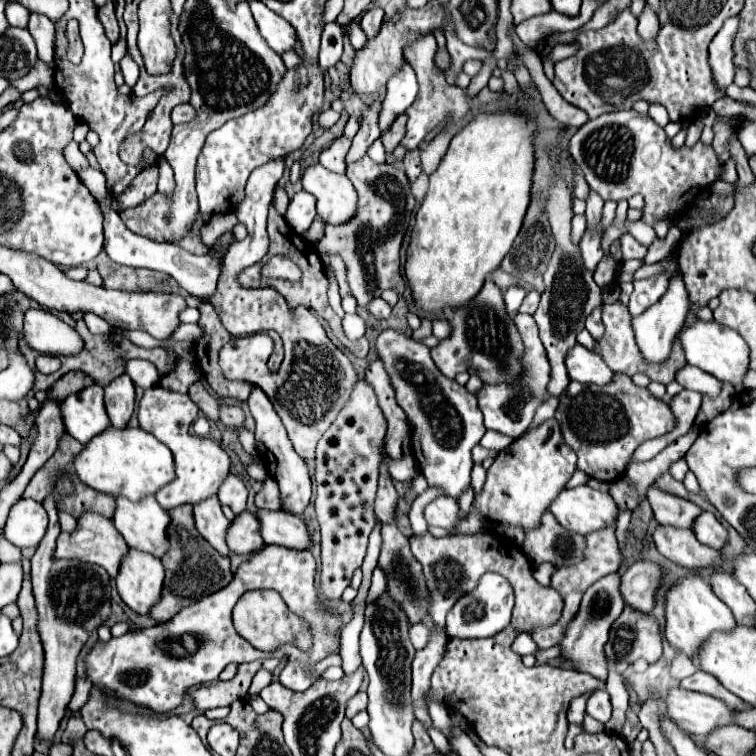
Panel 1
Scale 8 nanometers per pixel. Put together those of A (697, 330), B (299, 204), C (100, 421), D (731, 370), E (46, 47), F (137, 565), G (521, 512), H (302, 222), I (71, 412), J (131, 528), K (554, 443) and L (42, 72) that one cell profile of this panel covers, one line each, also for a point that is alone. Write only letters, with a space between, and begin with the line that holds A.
A D
B H
C I
E
F
G K
J
L

